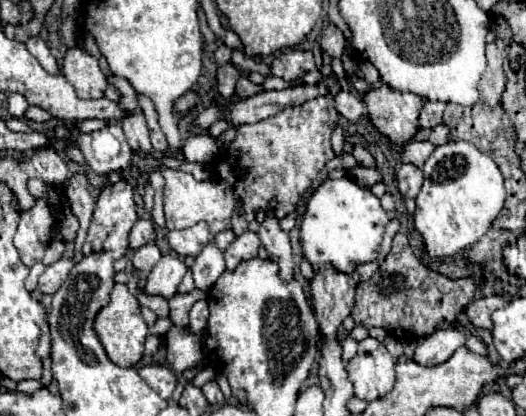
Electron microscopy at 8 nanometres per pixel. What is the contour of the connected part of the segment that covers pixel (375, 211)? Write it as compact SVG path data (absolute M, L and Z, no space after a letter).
M348 176L340 180L326 180L308 200L302 220L300 240L304 246L304 258L312 266L330 262L340 272L350 274L358 264L376 258L376 246L380 244L388 222L390 218L380 206L380 200L368 188L360 188Z

